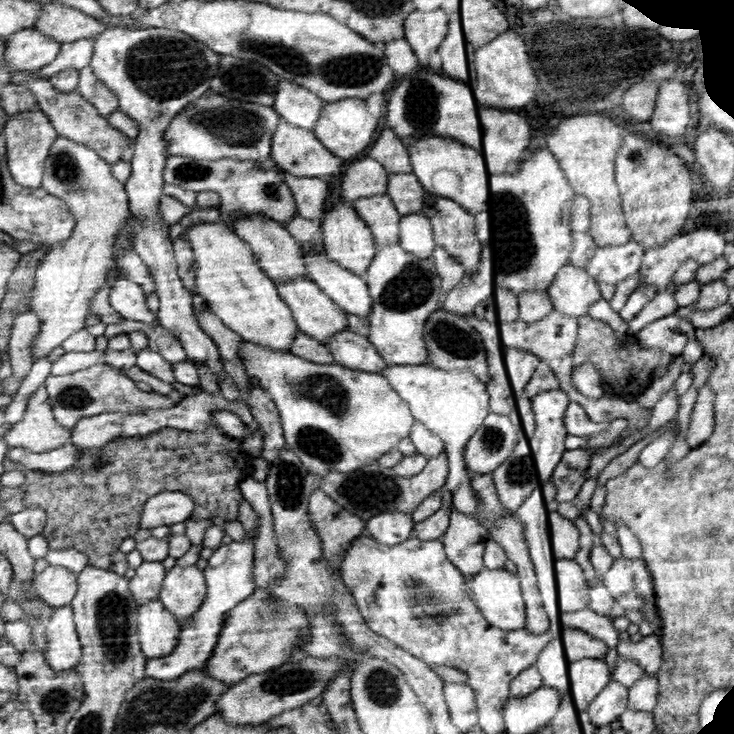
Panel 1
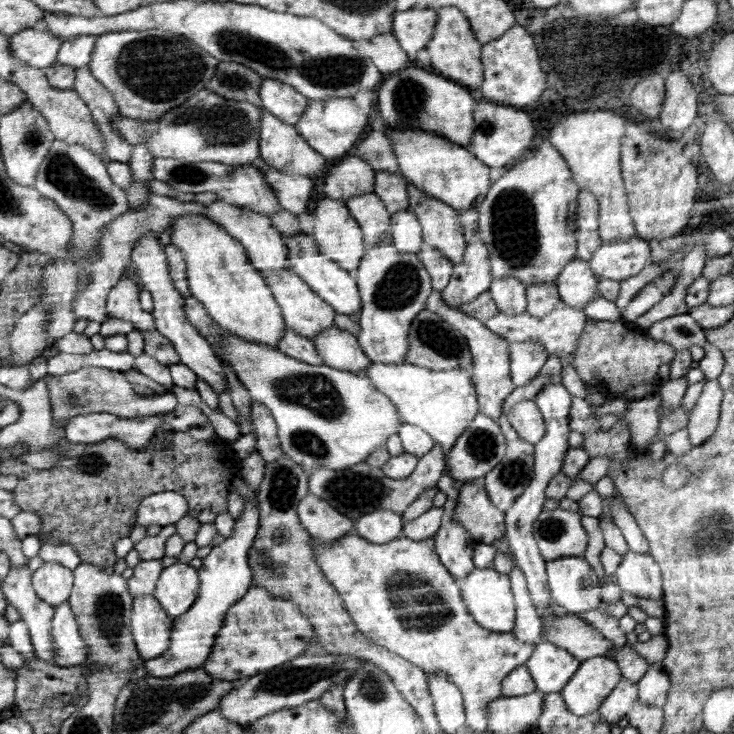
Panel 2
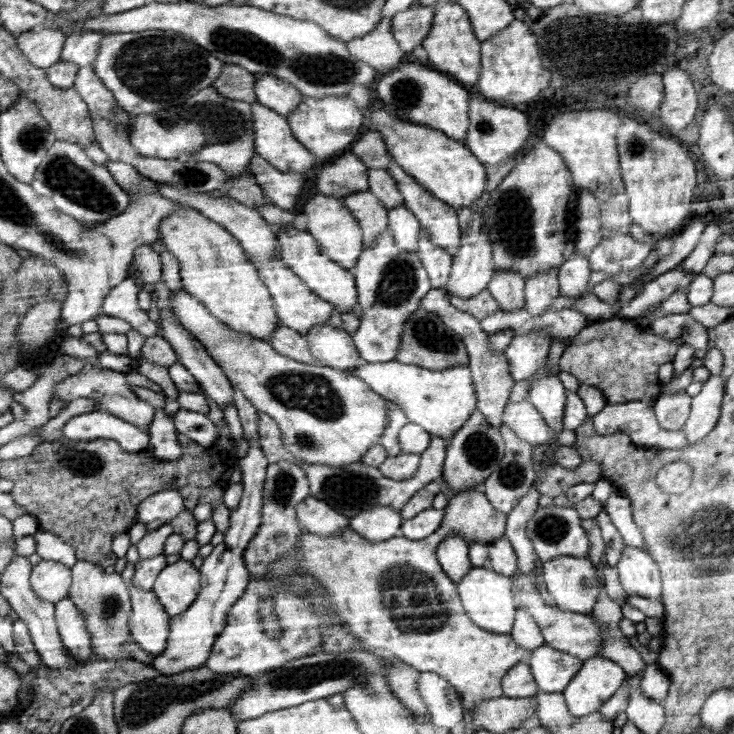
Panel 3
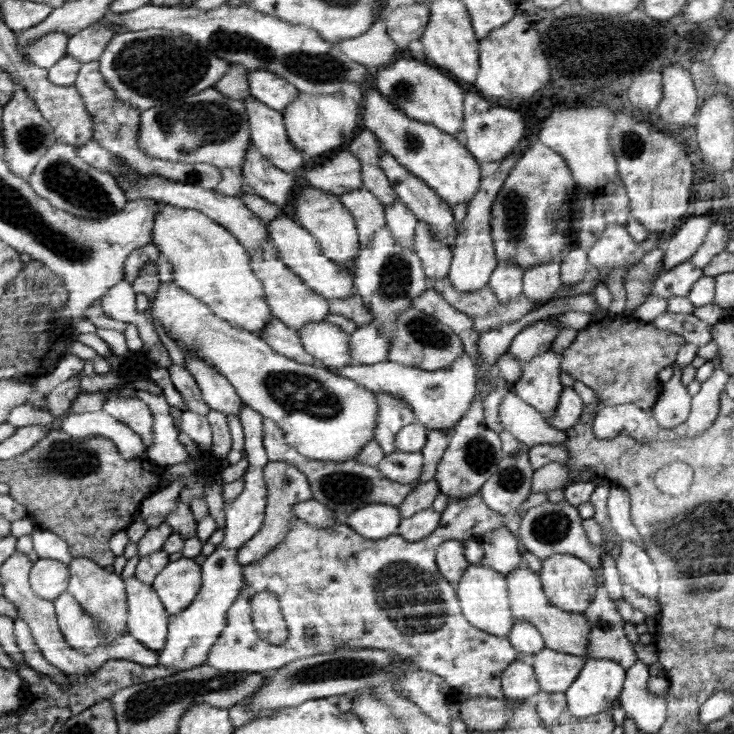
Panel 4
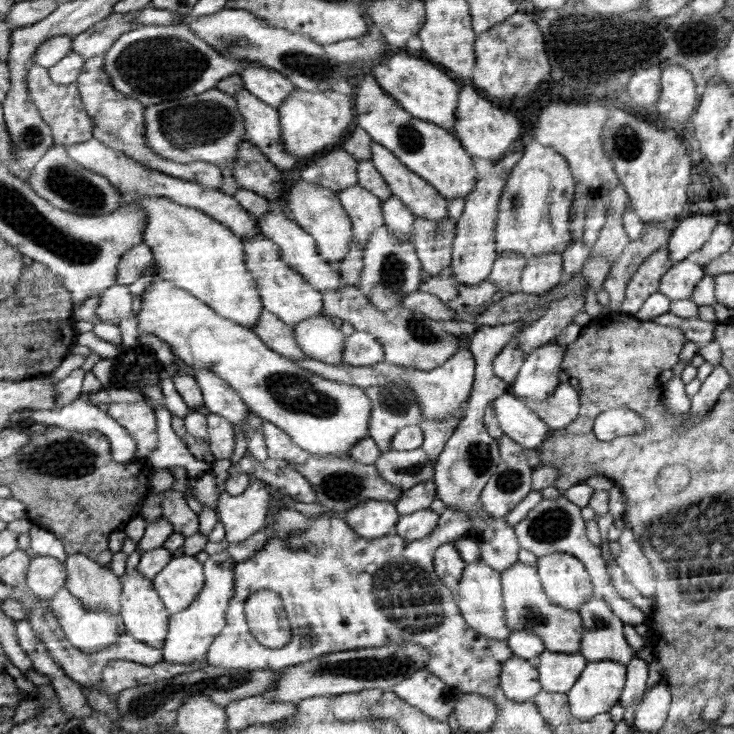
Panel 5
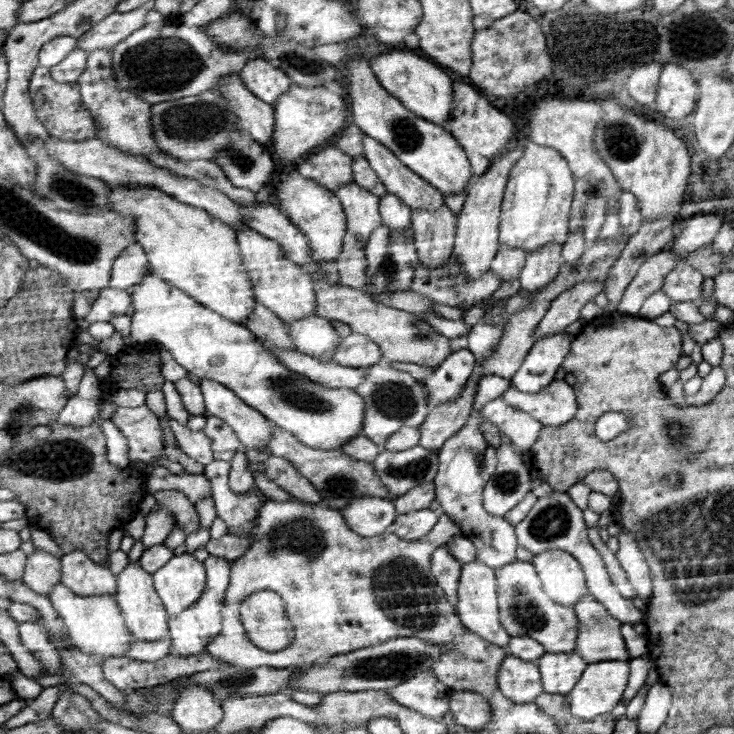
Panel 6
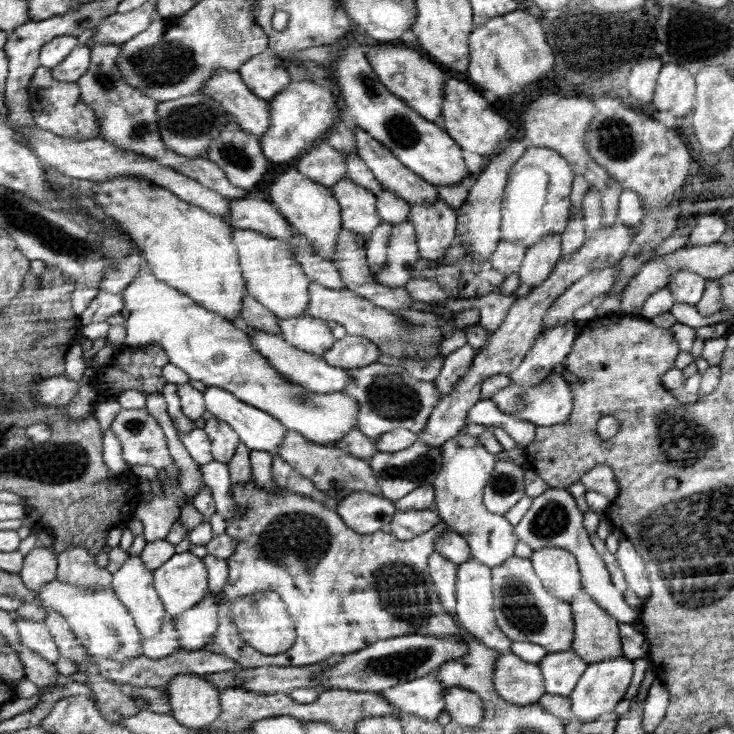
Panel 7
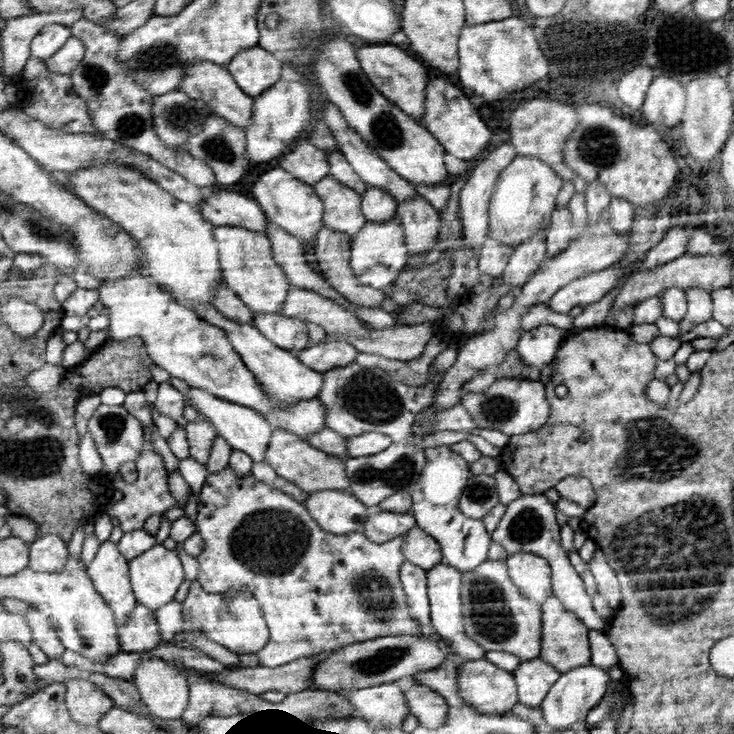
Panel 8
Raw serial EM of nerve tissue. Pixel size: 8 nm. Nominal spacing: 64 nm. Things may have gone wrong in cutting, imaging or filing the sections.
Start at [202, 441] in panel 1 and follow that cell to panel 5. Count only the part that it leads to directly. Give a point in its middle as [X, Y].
[72, 485]

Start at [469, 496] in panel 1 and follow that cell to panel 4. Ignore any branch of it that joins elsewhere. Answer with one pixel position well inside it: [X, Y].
[439, 399]

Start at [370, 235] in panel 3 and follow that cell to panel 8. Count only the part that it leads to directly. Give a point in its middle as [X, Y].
[343, 215]

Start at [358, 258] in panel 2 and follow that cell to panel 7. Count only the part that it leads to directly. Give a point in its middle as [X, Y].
[311, 208]

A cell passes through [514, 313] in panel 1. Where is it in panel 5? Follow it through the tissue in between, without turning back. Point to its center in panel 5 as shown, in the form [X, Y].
[507, 271]

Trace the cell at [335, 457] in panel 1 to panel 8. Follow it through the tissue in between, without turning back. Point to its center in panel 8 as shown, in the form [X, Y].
[177, 337]

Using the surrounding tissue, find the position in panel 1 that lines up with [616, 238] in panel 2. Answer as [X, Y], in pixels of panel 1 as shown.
[609, 239]

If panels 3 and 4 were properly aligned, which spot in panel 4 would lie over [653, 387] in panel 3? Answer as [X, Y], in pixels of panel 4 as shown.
[653, 387]

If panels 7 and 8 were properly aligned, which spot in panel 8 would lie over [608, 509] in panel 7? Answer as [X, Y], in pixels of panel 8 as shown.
[585, 519]

